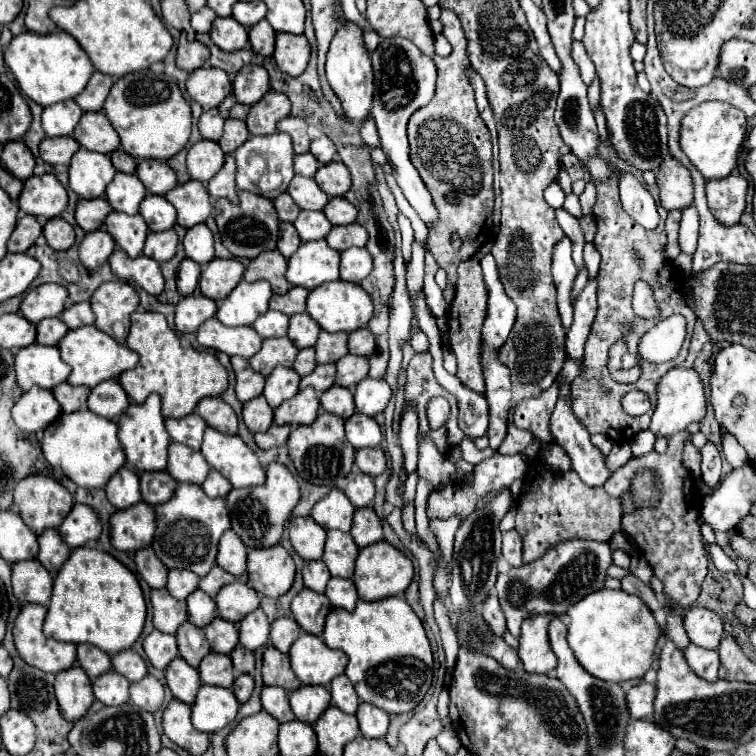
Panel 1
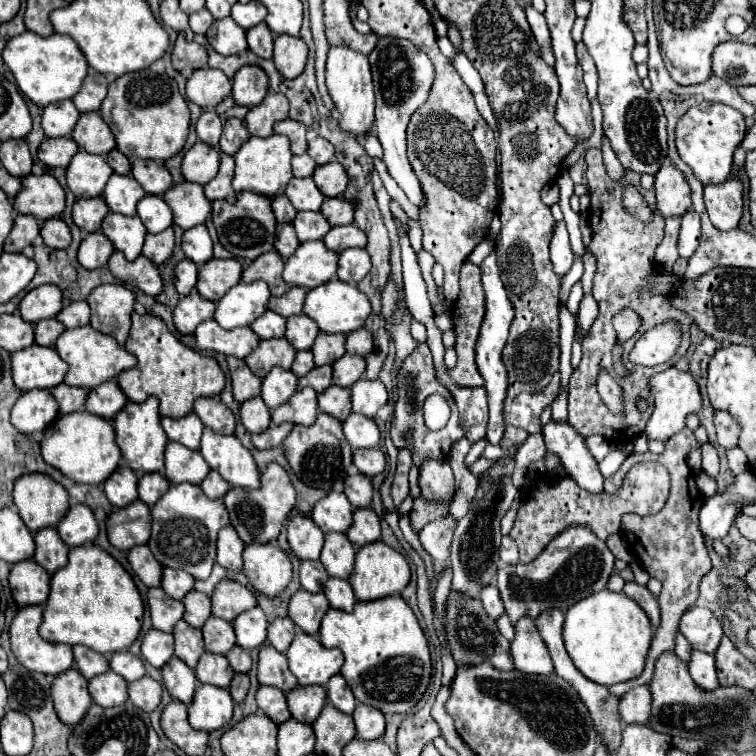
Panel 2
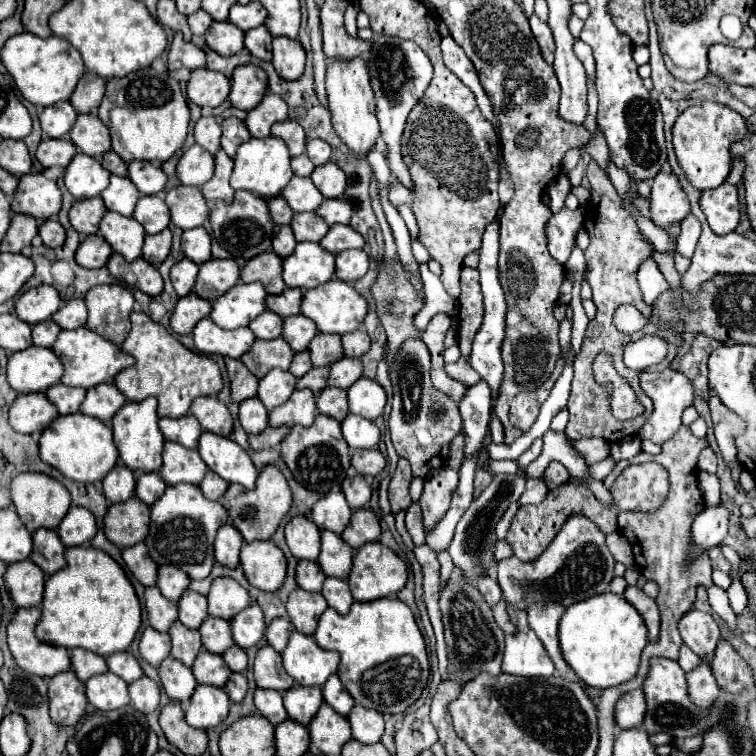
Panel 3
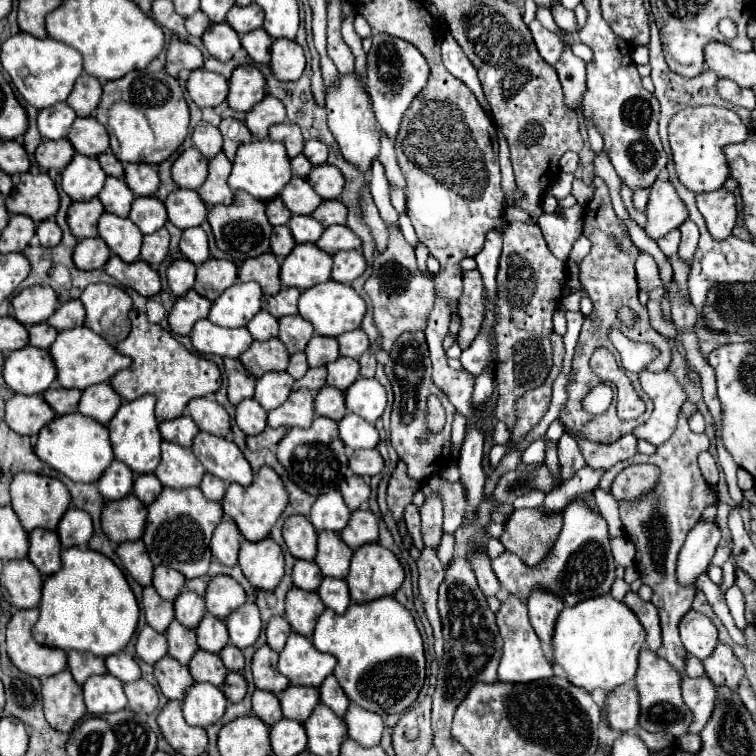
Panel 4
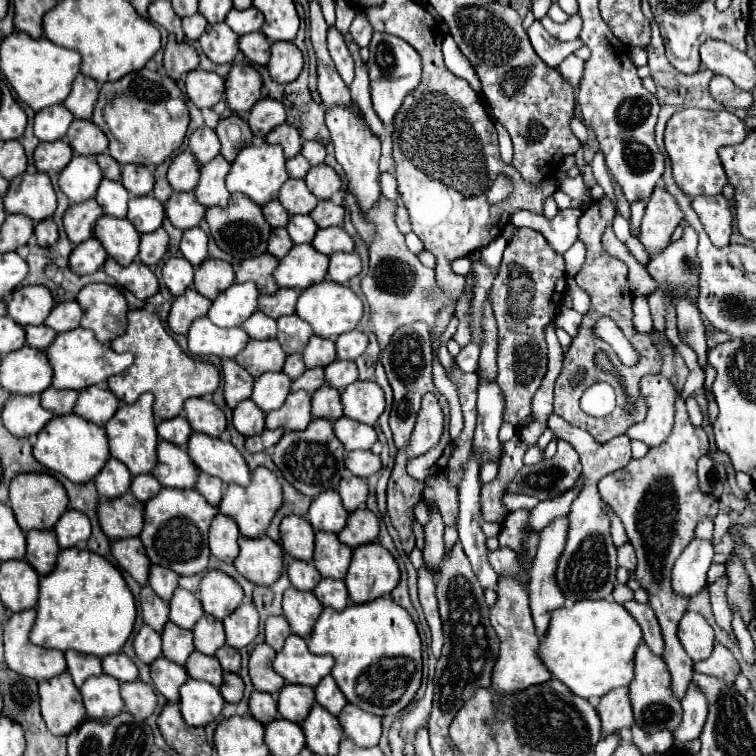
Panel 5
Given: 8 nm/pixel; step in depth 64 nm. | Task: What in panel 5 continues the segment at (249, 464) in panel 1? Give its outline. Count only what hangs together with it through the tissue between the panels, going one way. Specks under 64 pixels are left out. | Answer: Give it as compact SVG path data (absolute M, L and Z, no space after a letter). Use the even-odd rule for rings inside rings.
M192 432L188 440L188 454L202 472L220 478L226 484L248 486L250 482L250 470L232 442Z

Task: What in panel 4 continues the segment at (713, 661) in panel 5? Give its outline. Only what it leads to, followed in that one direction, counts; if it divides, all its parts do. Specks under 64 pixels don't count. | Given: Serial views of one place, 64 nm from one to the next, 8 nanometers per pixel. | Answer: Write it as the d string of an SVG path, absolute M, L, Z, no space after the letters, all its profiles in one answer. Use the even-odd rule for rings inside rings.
M718 644L714 648L714 652L702 664L704 664L706 676L714 684L722 684L722 686L736 690L738 682L744 678L742 662L734 656L734 652L728 644Z

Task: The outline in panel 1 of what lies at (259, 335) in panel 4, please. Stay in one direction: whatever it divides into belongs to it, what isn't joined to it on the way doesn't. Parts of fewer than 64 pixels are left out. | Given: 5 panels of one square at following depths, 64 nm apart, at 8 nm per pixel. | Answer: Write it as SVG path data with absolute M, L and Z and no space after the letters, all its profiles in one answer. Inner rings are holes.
M268 310L266 314L262 314L262 316L256 320L254 330L256 330L262 338L286 336L286 332L288 332L288 316L284 316L282 312L276 312L276 310Z

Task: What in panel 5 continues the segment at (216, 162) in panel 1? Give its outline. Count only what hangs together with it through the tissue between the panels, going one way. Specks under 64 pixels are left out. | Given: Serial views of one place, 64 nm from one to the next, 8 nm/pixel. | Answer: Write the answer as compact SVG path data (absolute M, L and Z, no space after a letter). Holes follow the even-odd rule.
M190 150L178 154L168 168L168 182L174 192L192 192L200 180L200 164Z

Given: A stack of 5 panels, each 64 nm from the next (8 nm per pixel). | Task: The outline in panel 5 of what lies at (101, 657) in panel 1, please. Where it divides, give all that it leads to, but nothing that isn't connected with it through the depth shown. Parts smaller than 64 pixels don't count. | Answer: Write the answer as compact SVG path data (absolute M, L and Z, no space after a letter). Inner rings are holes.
M76 650L64 652L64 656L66 656L66 664L68 664L68 674L72 676L76 688L80 688L84 684L84 680L88 680L90 676L102 674L102 664L100 664L100 658L96 658L96 656L84 656Z

